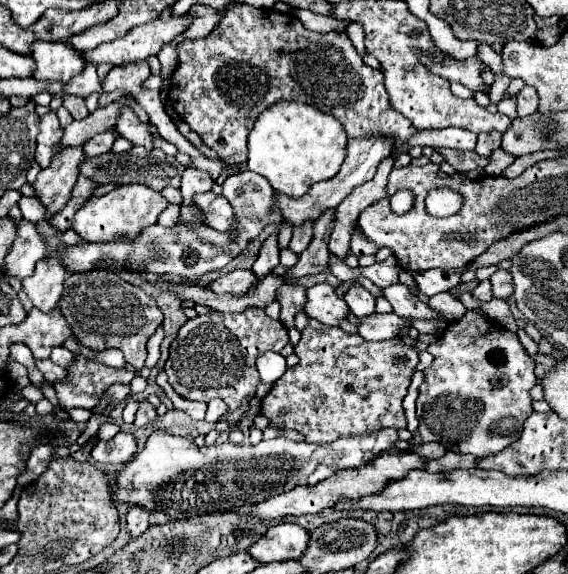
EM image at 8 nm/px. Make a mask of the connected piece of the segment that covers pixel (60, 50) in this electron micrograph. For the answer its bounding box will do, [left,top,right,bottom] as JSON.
[30,40,86,82]

